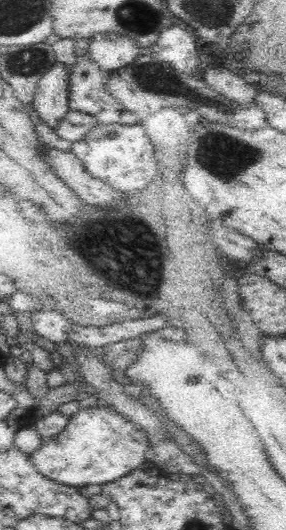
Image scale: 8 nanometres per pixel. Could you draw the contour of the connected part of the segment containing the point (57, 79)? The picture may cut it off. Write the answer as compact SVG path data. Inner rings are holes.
M55 61L51 70L37 81L32 100L40 122L56 130L58 122L70 111L68 66Z

